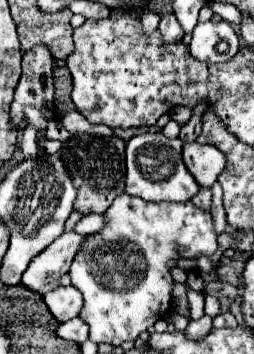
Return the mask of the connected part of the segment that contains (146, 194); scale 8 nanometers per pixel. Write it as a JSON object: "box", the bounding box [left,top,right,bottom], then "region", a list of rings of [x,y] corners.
{"box":[126,132,200,202],"region":[[[162,132],[134,136],[126,144],[126,194],[148,202],[186,202],[200,190],[182,162],[182,140],[170,140]]]}

